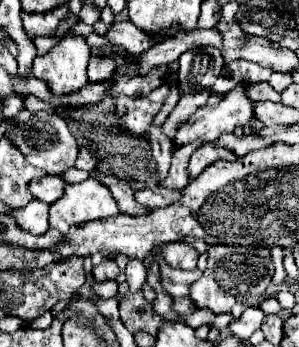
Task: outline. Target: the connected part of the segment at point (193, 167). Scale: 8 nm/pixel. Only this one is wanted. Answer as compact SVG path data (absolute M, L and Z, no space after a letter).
M201 144L201 148L197 148L191 158L189 158L189 178L199 176L209 164L213 164L215 160L235 160L237 156L217 144Z

